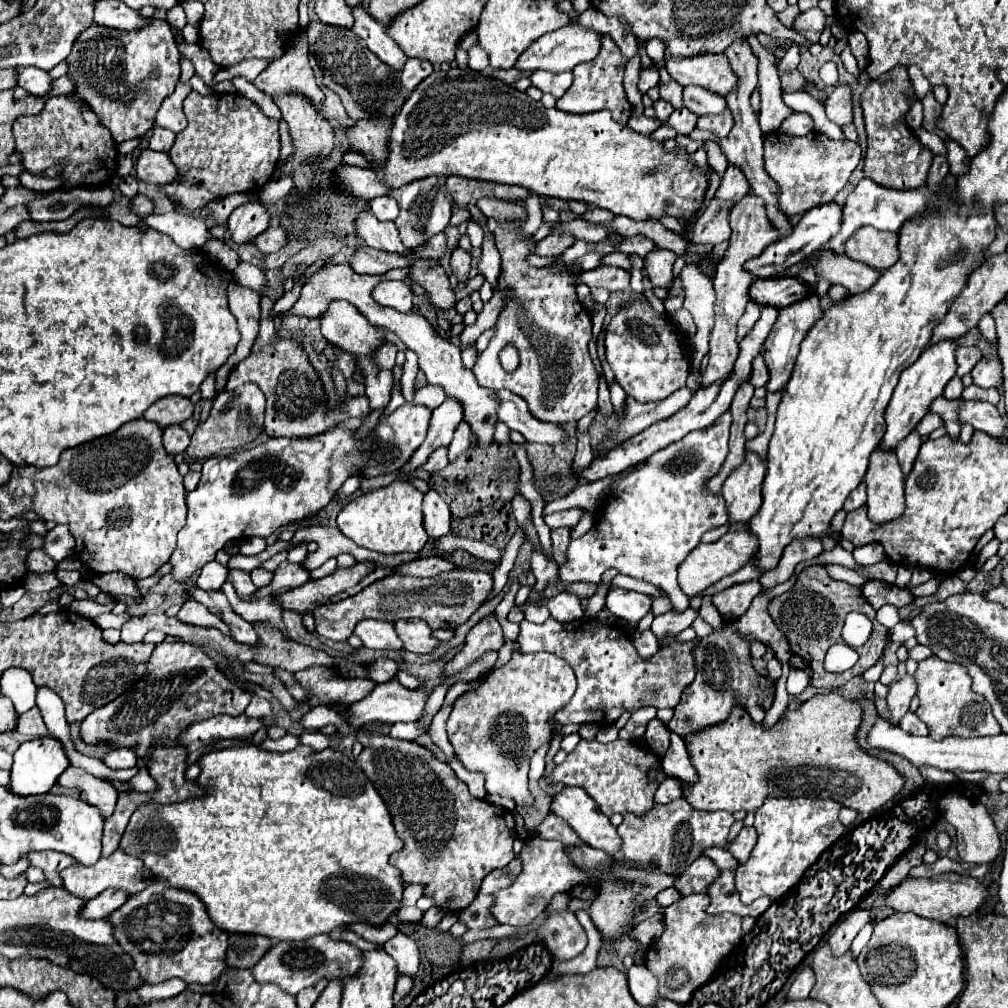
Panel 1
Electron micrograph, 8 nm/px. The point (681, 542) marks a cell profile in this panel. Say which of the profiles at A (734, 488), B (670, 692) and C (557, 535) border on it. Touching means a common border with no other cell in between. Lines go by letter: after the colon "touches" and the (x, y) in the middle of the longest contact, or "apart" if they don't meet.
A: touches (726, 507)
B: touches (536, 622)
C: touches (566, 551)

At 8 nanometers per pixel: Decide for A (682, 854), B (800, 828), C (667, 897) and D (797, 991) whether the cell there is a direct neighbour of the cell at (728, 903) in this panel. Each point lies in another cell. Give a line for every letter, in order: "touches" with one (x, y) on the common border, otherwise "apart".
A: apart
B: touches (739, 894)
C: apart
D: apart

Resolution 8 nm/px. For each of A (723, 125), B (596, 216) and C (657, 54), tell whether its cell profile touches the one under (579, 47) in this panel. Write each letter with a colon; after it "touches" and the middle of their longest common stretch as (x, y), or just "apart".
A: apart
B: apart
C: apart

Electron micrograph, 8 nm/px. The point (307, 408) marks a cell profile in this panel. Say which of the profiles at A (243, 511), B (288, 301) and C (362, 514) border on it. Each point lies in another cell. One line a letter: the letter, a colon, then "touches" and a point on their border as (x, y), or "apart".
A: touches (303, 436)
B: touches (271, 310)
C: apart

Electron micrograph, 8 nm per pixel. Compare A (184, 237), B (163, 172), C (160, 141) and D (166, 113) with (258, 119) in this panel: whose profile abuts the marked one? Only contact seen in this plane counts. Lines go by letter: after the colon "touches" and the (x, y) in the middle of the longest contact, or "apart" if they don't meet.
A: touches (187, 211)
B: touches (176, 166)
C: touches (173, 142)
D: touches (184, 113)

